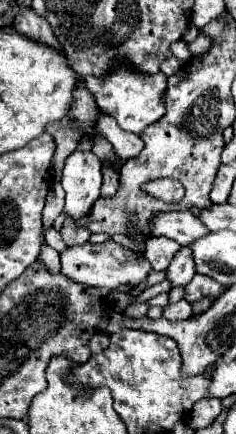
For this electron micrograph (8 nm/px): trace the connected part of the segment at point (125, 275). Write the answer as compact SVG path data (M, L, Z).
M107 239L105 243L91 245L83 243L77 247L67 247L61 253L61 273L71 277L77 283L89 285L89 287L103 287L103 289L119 289L119 287L139 287L147 275L151 273L151 263L145 257L145 253L133 253L129 249L123 249L113 239Z

